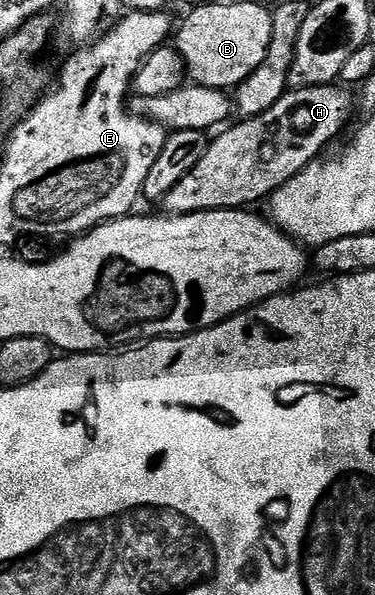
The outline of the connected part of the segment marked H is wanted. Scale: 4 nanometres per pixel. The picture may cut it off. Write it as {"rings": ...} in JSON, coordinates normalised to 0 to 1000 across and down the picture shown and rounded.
{"rings":[[[859,141],[832,148],[789,148],[771,151],[731,178],[717,178],[707,192],[685,192],[667,198],[640,200],[640,208],[619,207],[603,218],[587,220],[584,230],[565,234],[552,244],[547,259],[536,259],[536,272],[451,319],[451,326],[429,338],[432,355],[445,360],[491,363],[507,356],[565,356],[581,350],[656,351],[680,346],[688,336],[709,338],[771,299],[781,299],[813,279],[853,267],[861,247],[912,218],[936,195],[941,161],[928,150],[893,141]]]}

